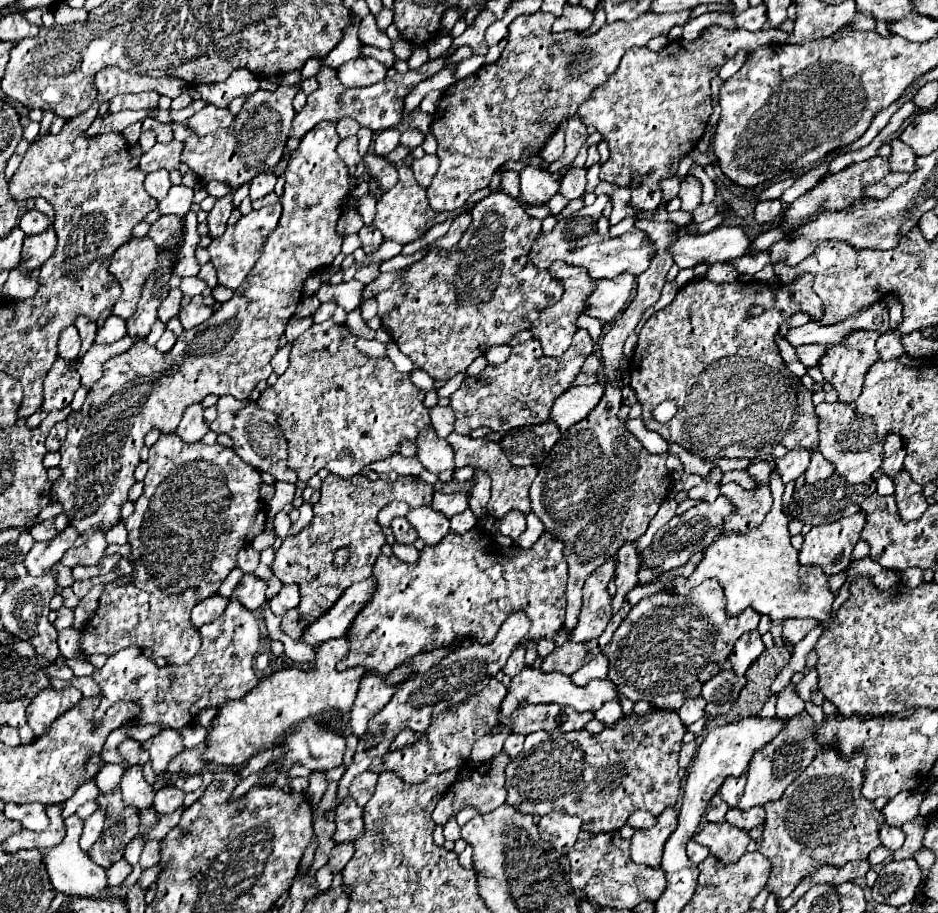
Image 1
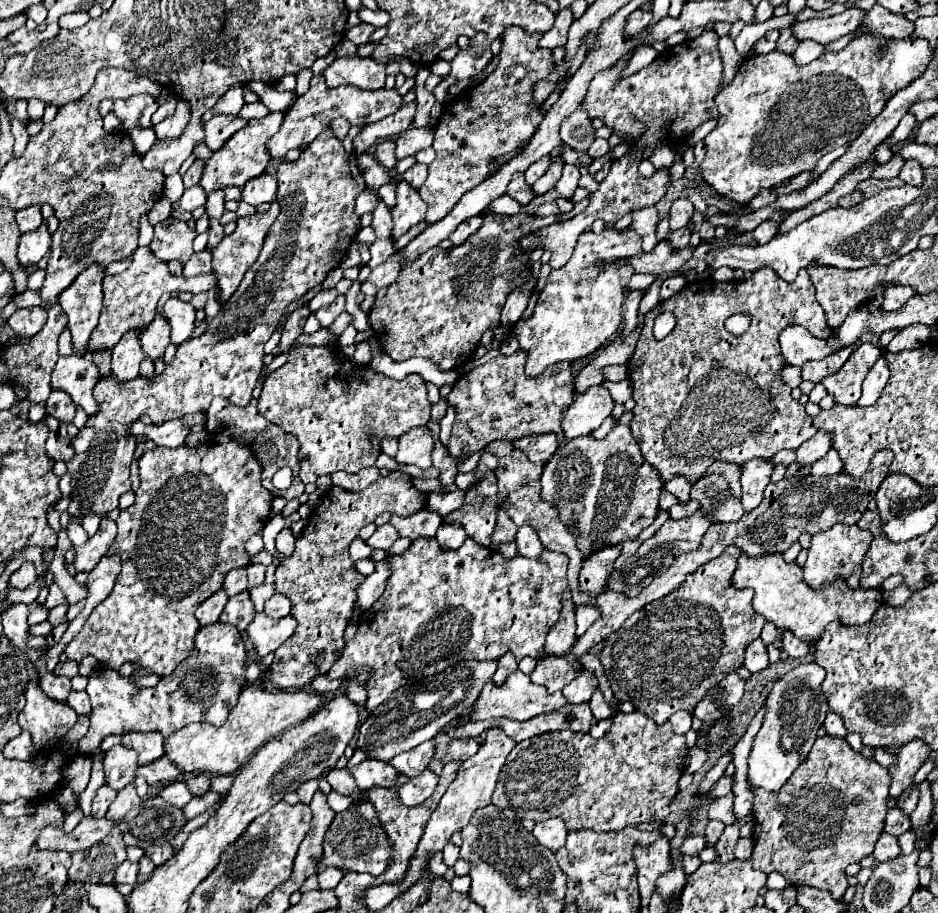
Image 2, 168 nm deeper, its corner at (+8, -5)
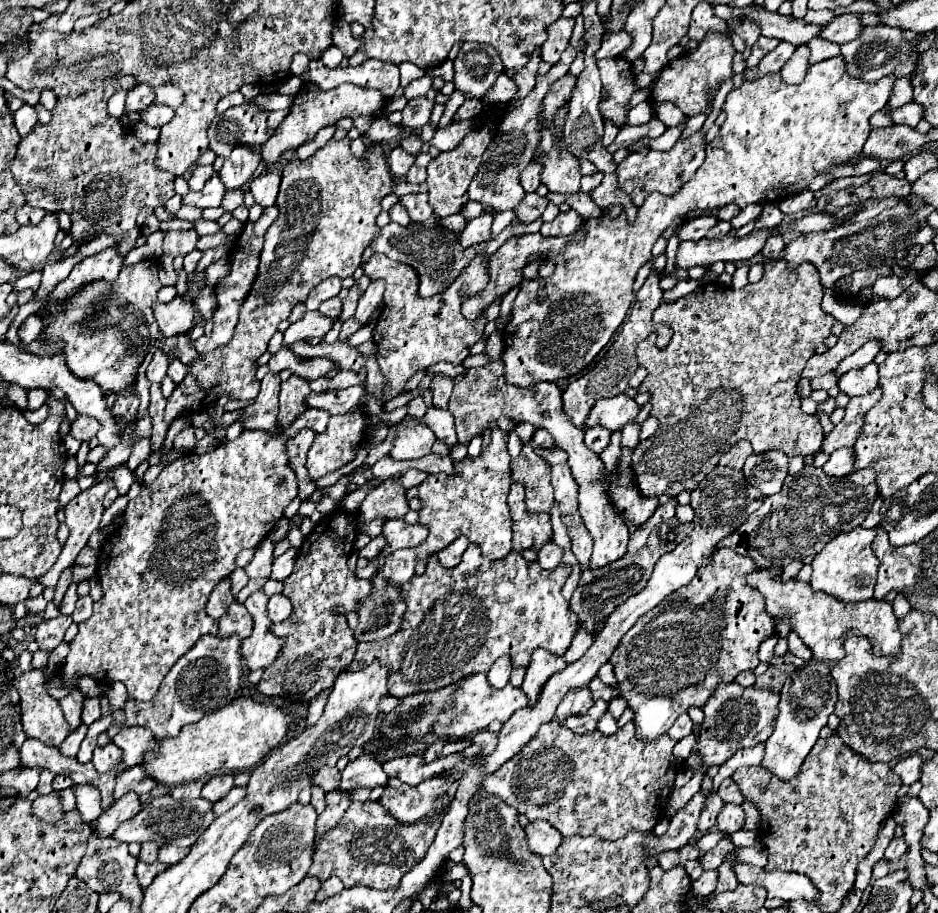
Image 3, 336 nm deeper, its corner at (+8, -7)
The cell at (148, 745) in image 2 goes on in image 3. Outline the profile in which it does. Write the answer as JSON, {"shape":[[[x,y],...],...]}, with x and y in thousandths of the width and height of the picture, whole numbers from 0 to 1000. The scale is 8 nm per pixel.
{"shape":[[[132,795],[119,813],[132,824],[134,839],[147,839],[156,830],[156,824],[168,824],[162,802],[151,795]]]}

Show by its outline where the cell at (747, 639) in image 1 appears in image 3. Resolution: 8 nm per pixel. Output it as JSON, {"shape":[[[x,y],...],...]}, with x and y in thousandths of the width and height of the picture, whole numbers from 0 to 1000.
{"shape":[[[821,697],[819,701],[814,701],[814,703],[810,705],[810,710],[808,710],[808,723],[810,723],[810,725],[817,725],[817,727],[819,727],[819,725],[823,723],[823,719],[825,719],[823,712],[825,712],[827,701],[829,701],[827,697]]]}

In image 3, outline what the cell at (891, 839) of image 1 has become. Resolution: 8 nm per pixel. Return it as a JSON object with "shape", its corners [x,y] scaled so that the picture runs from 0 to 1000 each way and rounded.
{"shape":[[[953,918],[953,920],[947,924],[945,933],[942,933],[942,942],[947,942],[947,944],[959,942],[966,933],[968,933],[968,927],[966,927],[964,918]]]}

